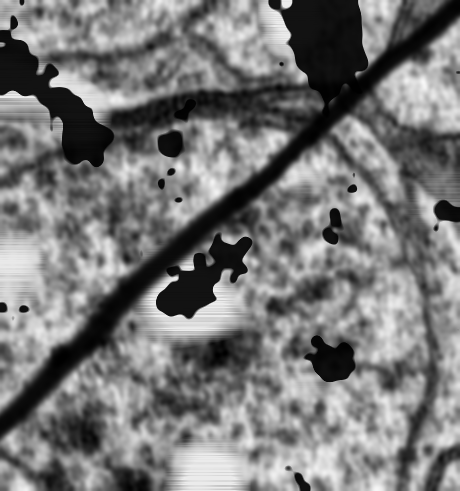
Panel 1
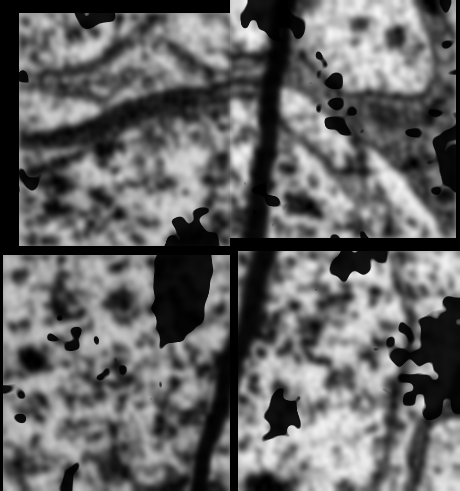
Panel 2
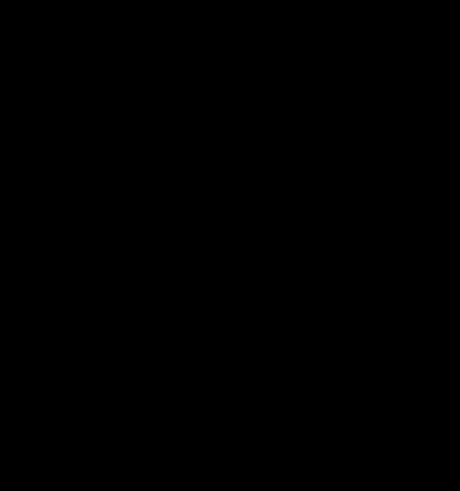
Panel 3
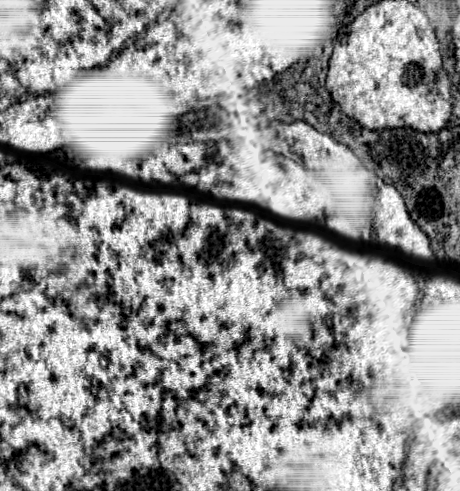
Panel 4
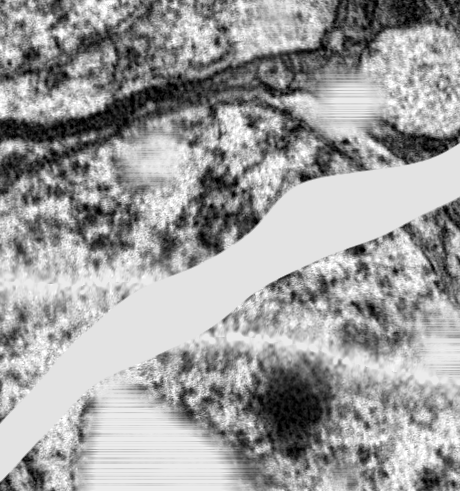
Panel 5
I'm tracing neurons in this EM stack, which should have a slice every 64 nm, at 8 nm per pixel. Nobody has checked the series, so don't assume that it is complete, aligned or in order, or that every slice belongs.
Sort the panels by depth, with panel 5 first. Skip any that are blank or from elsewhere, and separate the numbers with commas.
5, 1, 2, 4

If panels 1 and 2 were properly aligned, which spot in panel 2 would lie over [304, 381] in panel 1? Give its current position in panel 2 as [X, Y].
[278, 364]

